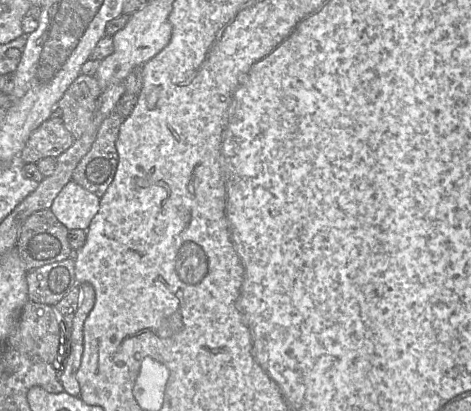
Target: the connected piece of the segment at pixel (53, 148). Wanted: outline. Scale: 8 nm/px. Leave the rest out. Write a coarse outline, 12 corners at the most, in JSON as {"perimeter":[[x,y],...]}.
{"perimeter":[[62,119],[31,133],[19,163],[57,158],[74,141]]}

